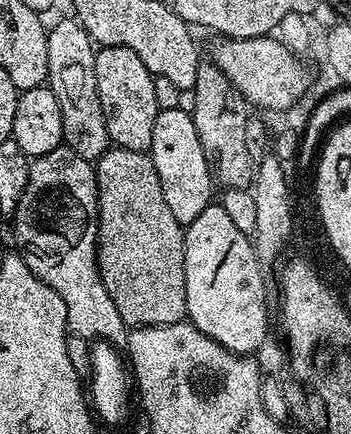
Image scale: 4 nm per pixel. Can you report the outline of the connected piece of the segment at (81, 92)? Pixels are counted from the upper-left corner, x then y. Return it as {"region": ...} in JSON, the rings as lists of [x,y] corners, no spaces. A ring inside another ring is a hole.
{"region":[[[74,18],[59,20],[47,28],[47,84],[57,98],[57,106],[61,106],[63,144],[92,162],[101,159],[111,144],[97,94],[96,51],[91,35]]]}

